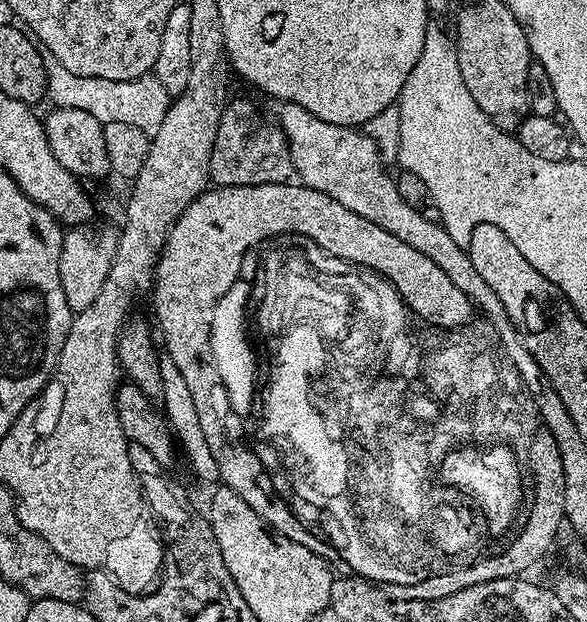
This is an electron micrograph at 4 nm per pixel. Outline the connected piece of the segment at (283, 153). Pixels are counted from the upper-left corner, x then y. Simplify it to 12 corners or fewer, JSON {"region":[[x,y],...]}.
{"region":[[249,100],[215,121],[214,185],[294,179],[284,132]]}

